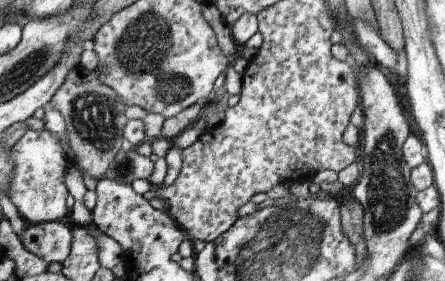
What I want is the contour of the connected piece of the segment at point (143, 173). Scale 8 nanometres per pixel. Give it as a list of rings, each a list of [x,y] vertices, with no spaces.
[[[135,147],[127,153],[120,149],[109,165],[110,168],[105,172],[106,178],[124,184],[132,184],[136,179],[150,181],[155,168],[155,164],[149,158],[139,155]]]

